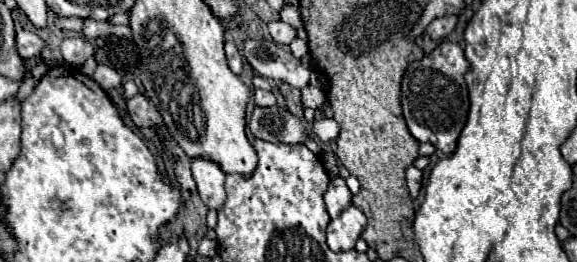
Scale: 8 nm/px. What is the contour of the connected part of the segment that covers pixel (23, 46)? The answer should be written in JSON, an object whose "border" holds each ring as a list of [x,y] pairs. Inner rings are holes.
{"border":[[[21,30],[17,34],[17,50],[21,54],[21,58],[29,60],[33,56],[39,56],[41,50],[43,50],[45,42],[35,34],[35,32],[29,32],[29,30]]]}

